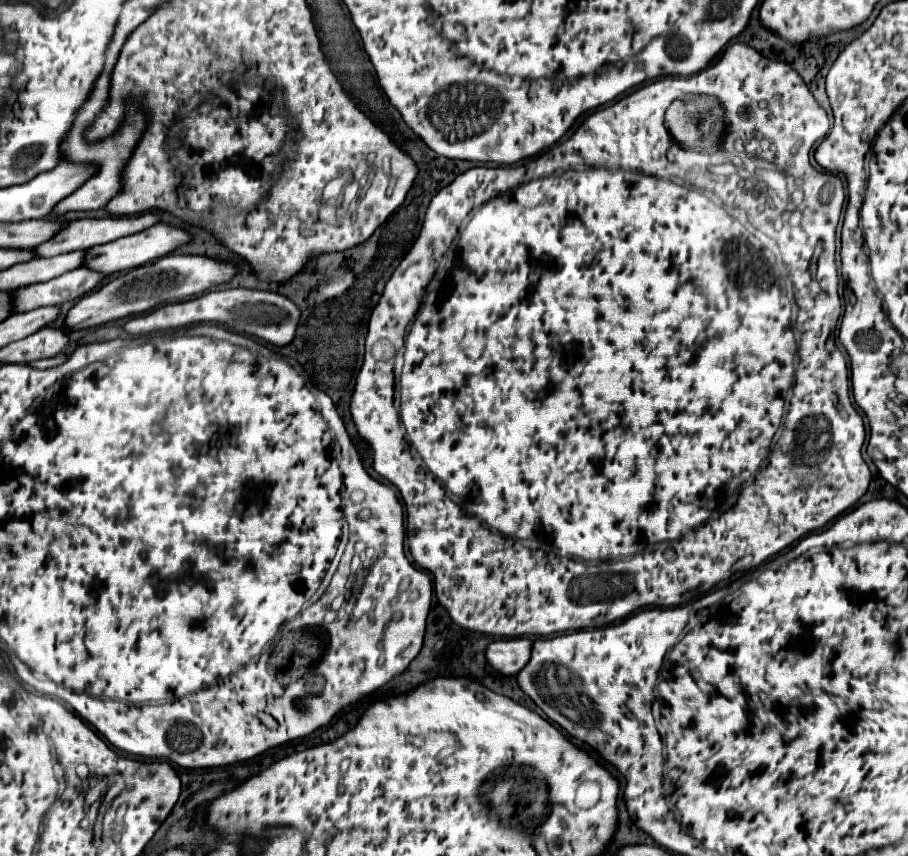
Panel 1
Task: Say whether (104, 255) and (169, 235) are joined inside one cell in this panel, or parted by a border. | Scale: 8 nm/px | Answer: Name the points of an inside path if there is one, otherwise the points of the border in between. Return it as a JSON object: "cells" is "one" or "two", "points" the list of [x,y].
{"cells":"one","points":[[134,251]]}

